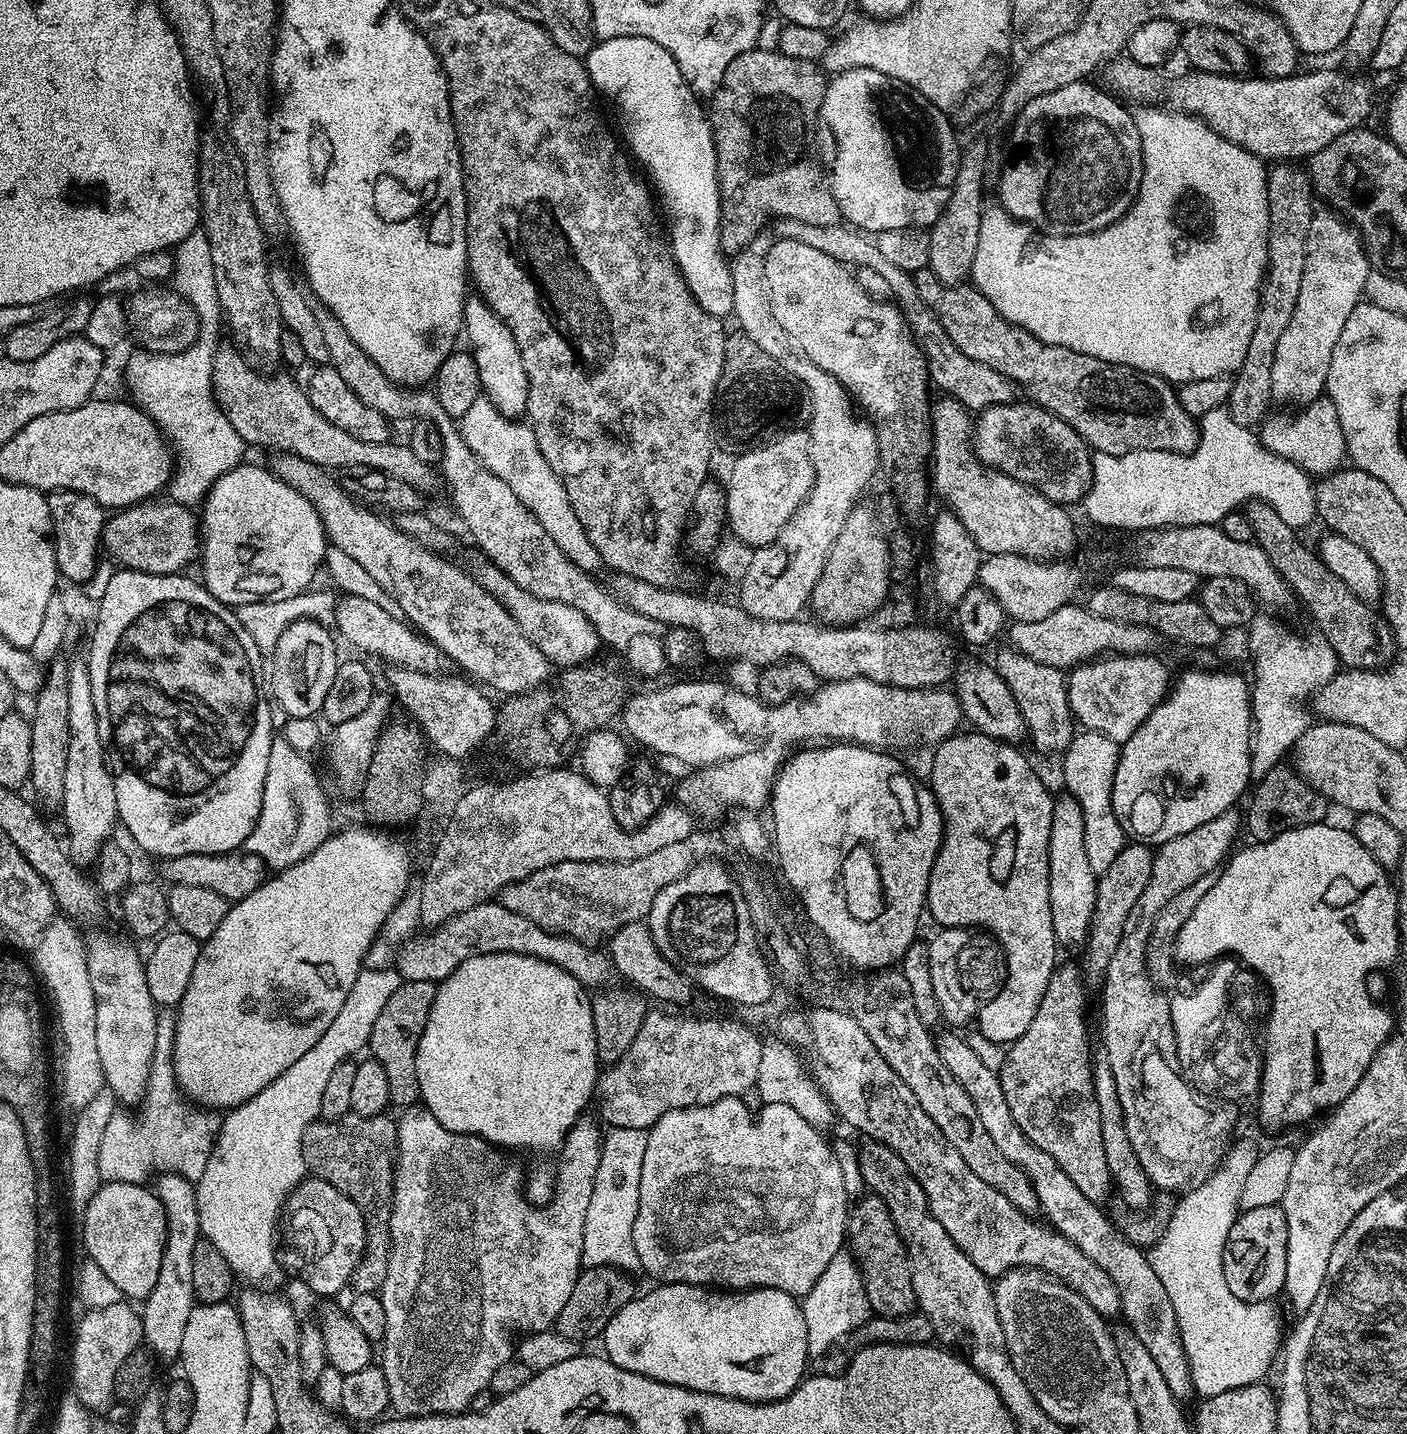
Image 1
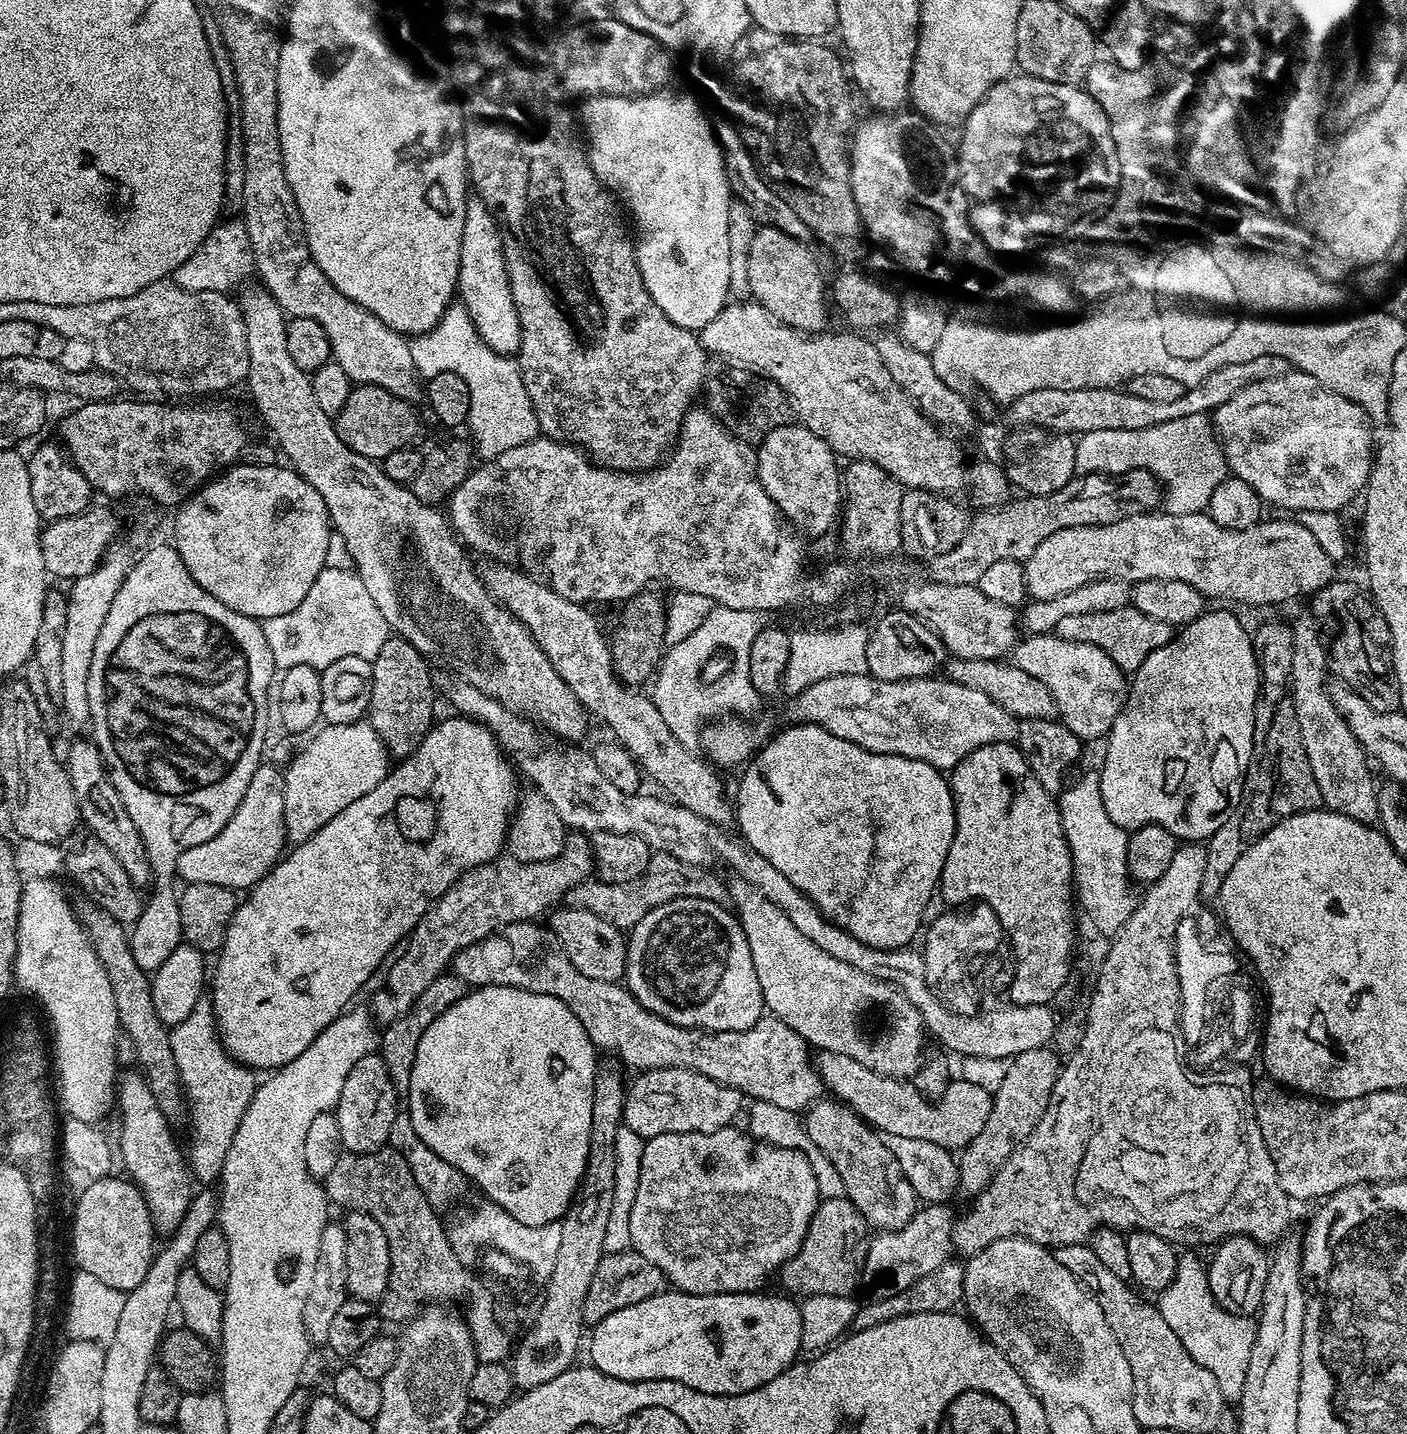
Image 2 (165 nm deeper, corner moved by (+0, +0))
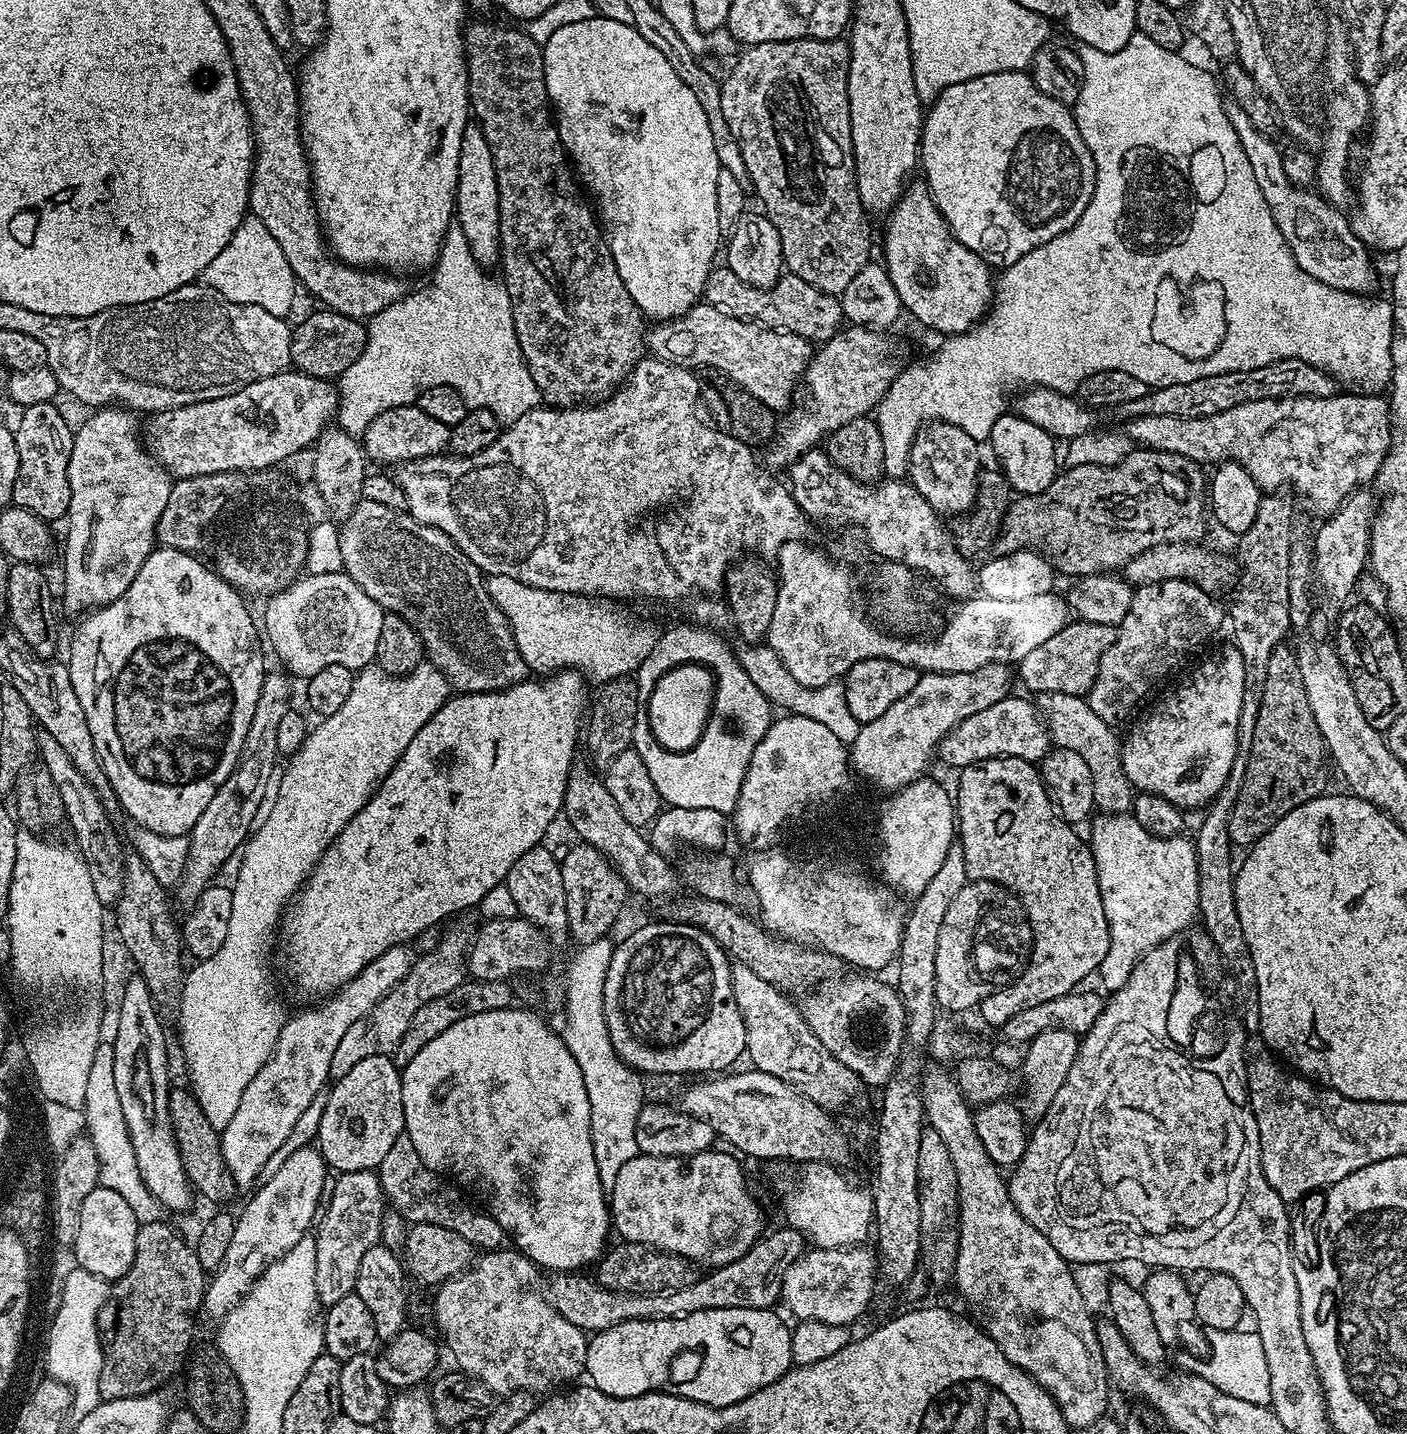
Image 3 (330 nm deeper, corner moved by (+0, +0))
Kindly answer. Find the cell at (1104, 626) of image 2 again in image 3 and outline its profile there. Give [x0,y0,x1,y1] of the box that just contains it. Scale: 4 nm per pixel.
[1018,620,1117,696]

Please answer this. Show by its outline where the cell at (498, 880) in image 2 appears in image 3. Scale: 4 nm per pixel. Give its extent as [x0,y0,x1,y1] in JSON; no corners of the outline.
[330,940,466,1078]

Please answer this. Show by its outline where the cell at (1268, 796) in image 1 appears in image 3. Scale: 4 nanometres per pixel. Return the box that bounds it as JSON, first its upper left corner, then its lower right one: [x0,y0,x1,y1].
[1229,646,1328,846]

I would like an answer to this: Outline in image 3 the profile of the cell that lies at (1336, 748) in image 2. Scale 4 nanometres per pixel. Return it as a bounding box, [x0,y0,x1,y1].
[1311,489,1378,600]

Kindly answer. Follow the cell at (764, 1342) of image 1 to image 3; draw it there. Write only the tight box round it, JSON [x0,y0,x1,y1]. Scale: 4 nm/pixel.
[584,1308,793,1408]

